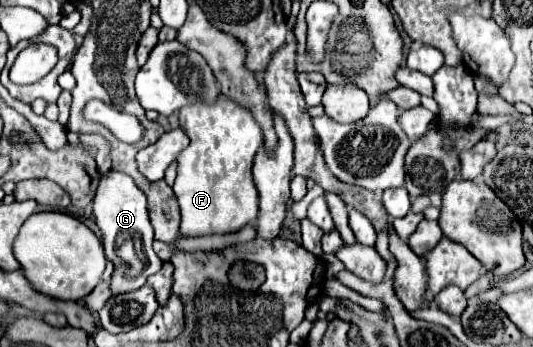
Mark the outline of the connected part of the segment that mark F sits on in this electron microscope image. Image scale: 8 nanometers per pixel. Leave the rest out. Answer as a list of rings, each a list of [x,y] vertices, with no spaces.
[[[218,96],[212,104],[180,108],[180,126],[190,136],[190,146],[178,156],[174,194],[180,204],[182,236],[206,236],[236,232],[258,214],[252,162],[264,142],[264,132],[248,108]]]

